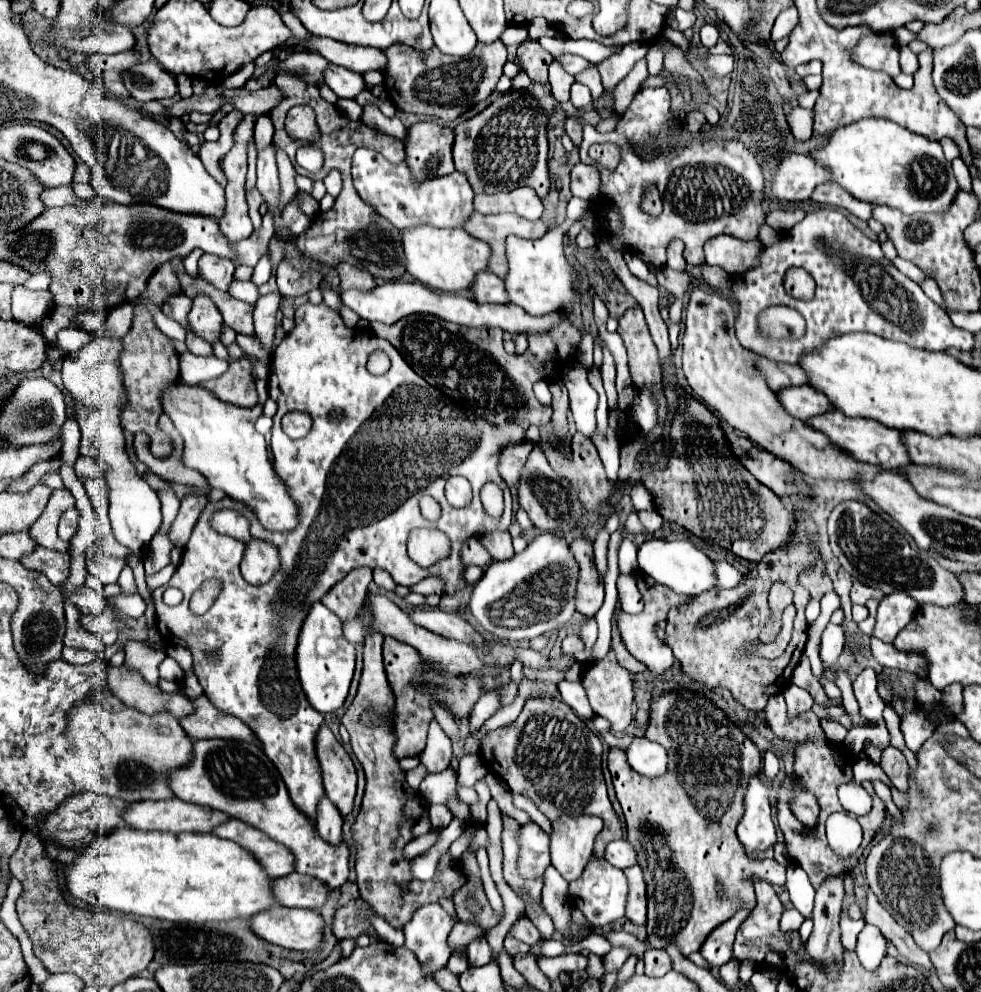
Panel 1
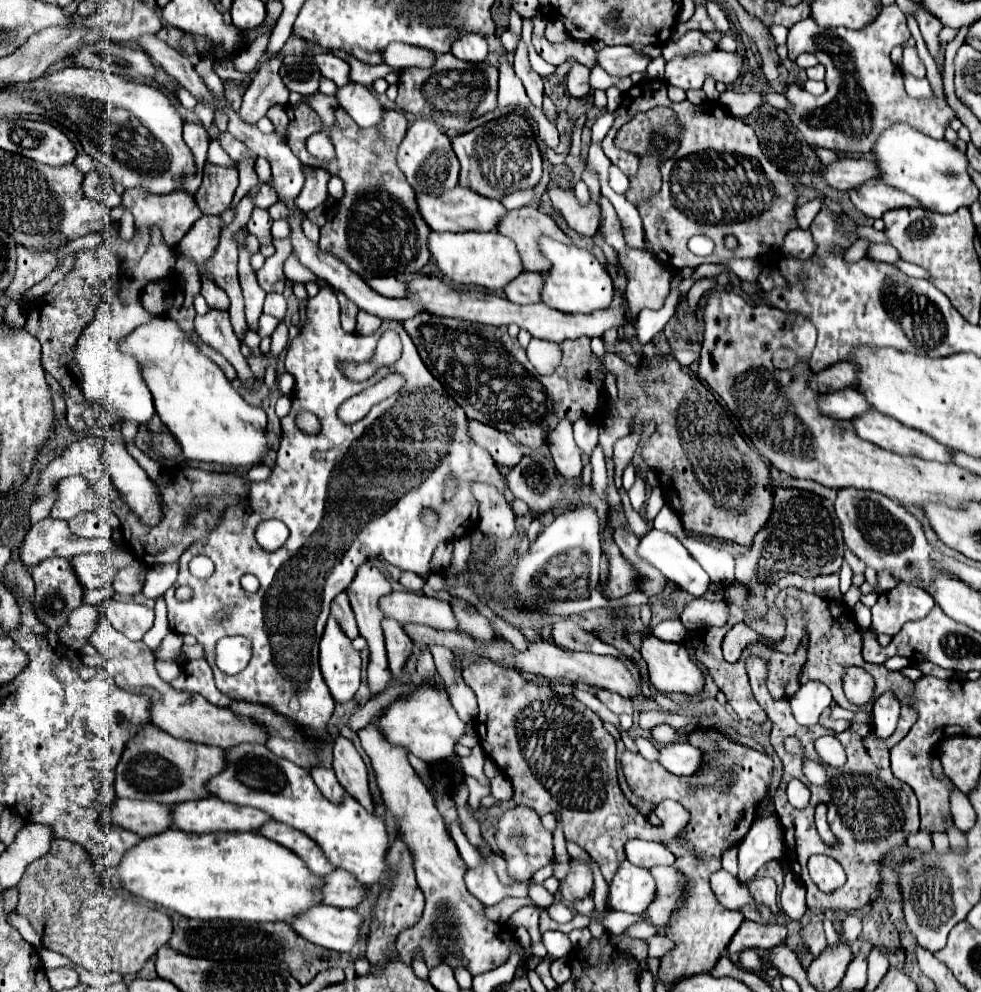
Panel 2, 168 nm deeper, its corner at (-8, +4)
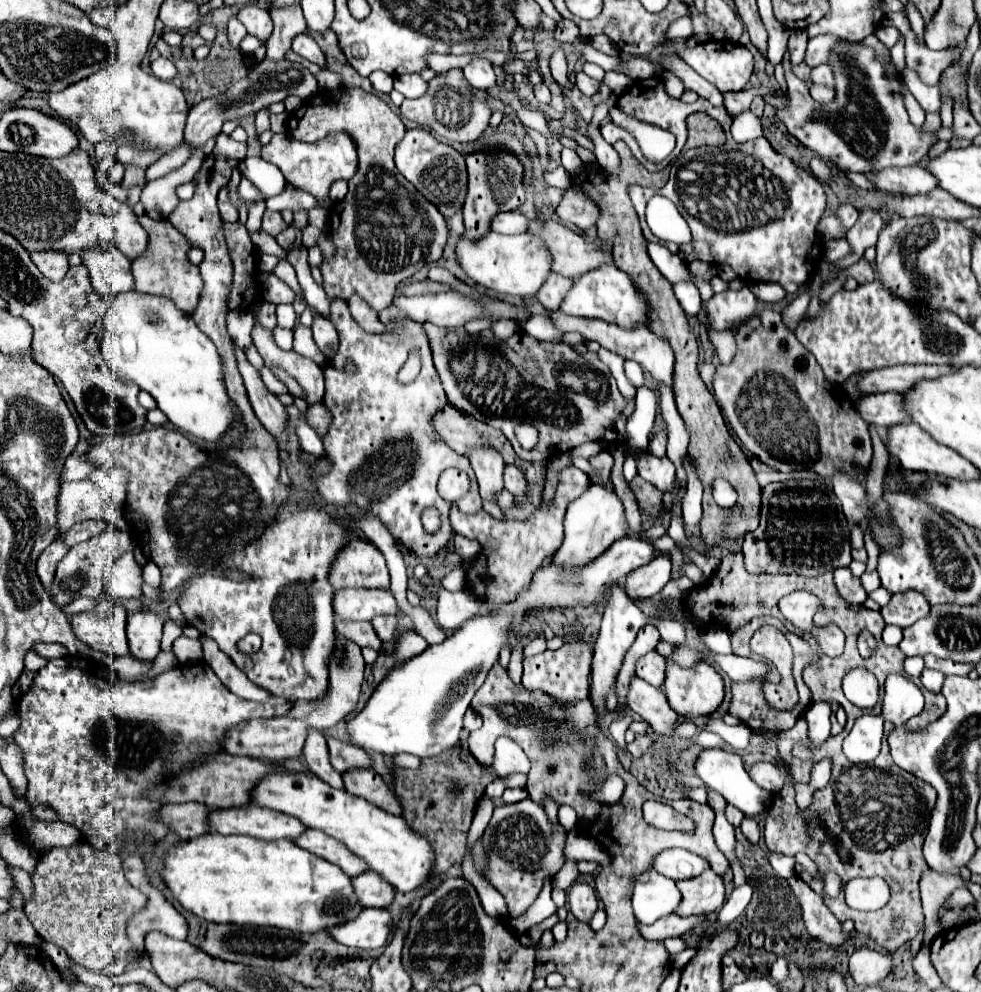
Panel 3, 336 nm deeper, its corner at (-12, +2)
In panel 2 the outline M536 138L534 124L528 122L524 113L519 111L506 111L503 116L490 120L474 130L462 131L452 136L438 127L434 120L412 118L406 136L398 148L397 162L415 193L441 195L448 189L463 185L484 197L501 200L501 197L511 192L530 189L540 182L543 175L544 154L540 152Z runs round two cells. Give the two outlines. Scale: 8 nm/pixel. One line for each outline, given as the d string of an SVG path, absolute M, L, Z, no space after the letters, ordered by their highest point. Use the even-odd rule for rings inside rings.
M506 111L503 116L474 130L452 134L452 149L461 166L459 185L496 200L511 192L536 186L542 178L544 166L544 154L540 152L536 138L534 124L519 111Z
M412 118L408 131L398 148L397 162L415 193L441 195L459 185L461 166L452 149L451 136L434 120Z

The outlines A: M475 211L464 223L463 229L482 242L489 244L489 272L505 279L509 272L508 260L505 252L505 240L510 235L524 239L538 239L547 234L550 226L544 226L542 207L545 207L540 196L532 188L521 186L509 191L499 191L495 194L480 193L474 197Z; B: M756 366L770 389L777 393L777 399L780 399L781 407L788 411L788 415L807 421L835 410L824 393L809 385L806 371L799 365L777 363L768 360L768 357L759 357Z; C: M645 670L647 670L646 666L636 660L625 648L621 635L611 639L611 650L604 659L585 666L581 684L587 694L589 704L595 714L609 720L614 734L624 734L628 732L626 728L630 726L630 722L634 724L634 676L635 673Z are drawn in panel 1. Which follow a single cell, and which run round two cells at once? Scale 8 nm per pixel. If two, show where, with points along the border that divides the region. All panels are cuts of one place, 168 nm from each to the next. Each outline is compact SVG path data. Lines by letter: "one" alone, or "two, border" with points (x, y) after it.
A: two, border (475, 211), (477, 210), (485, 214), (513, 212), (532, 220), (543, 218)
B: two, border (808, 385), (786, 386), (777, 393)
C: two, border (611, 648), (616, 660), (623, 667), (634, 673)

